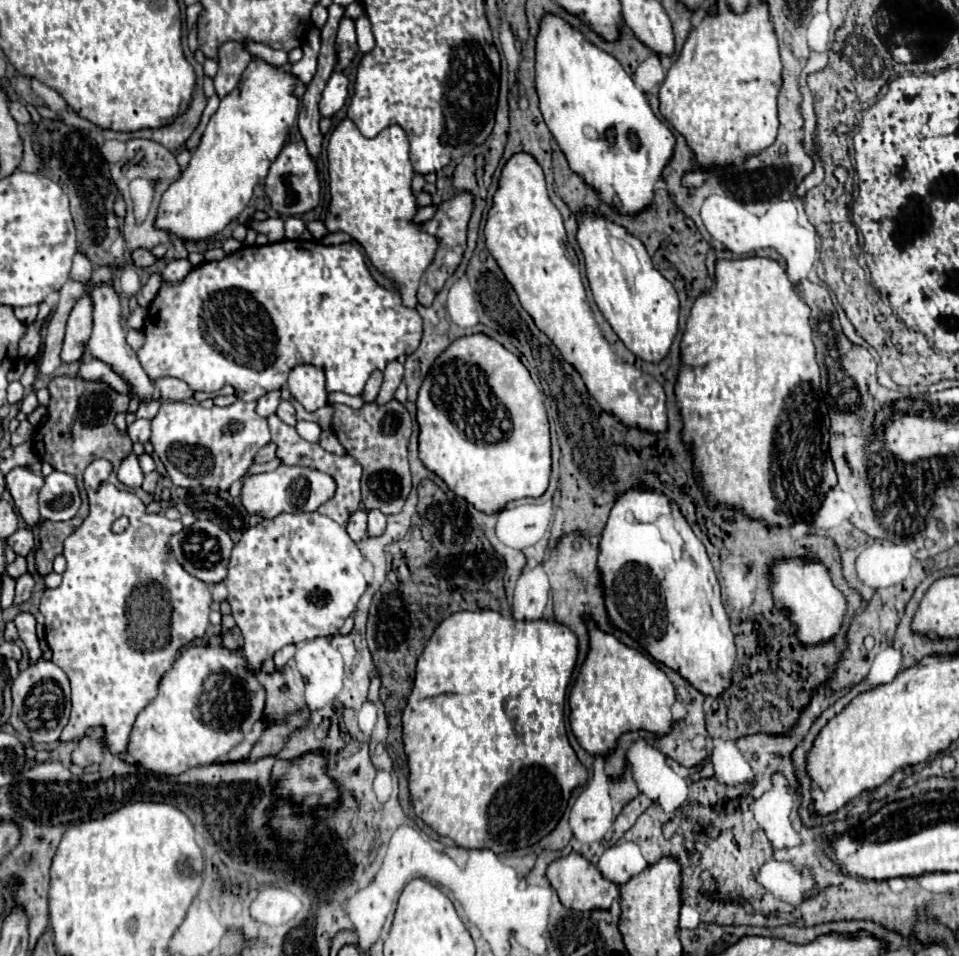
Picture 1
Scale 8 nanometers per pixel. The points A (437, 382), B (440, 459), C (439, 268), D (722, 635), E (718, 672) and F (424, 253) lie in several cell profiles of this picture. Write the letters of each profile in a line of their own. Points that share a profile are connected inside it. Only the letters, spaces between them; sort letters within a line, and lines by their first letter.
A B
C
D E
F

